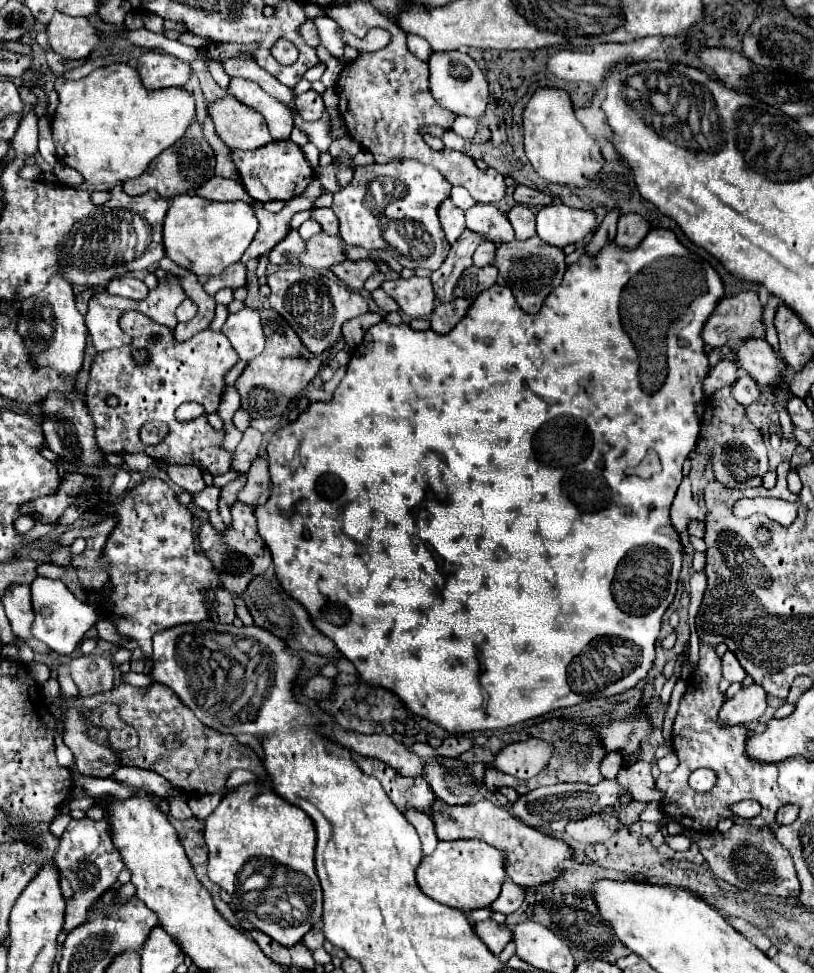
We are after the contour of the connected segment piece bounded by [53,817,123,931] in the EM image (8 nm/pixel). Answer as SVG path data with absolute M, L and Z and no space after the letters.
M89 817L81 821L71 821L67 831L61 835L59 851L53 857L59 873L71 883L73 897L65 901L65 931L73 931L85 917L91 905L111 889L111 885L117 881L117 875L123 869L121 853L113 843L111 835L111 823L109 819L91 821Z

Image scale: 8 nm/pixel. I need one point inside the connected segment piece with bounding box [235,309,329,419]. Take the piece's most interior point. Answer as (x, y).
(283, 371)

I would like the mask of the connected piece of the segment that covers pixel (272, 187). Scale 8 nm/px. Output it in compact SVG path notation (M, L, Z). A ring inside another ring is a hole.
M291 139L285 141L273 141L267 143L255 151L231 151L231 159L241 175L245 191L261 203L267 201L289 201L305 191L305 187L313 181L313 169L303 157L299 145L295 145Z

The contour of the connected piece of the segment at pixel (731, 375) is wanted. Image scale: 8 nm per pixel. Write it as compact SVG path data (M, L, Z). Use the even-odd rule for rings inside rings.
M721 359L707 375L705 379L705 395L711 395L713 391L721 389L721 387L731 387L737 381L737 363L729 361L729 359Z

